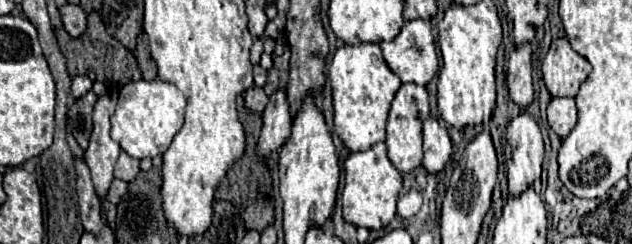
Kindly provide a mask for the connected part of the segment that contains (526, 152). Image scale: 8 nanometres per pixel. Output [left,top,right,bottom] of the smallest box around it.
[507,112,543,194]

